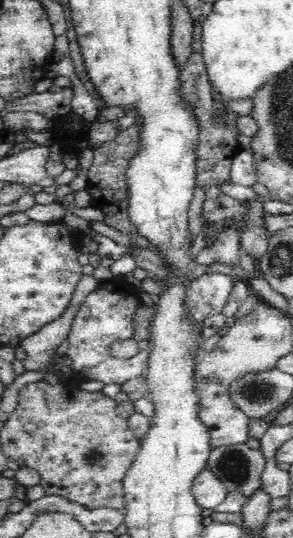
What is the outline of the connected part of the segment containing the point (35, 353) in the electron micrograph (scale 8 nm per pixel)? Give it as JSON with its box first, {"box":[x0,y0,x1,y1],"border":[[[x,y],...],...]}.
{"box":[19,275,97,371],"border":[[[82,275],[65,312],[19,343],[20,349],[26,354],[23,361],[25,371],[44,371],[52,363],[52,355],[55,355],[58,345],[67,339],[71,323],[83,299],[96,289],[96,284],[97,279],[94,276]]]}

